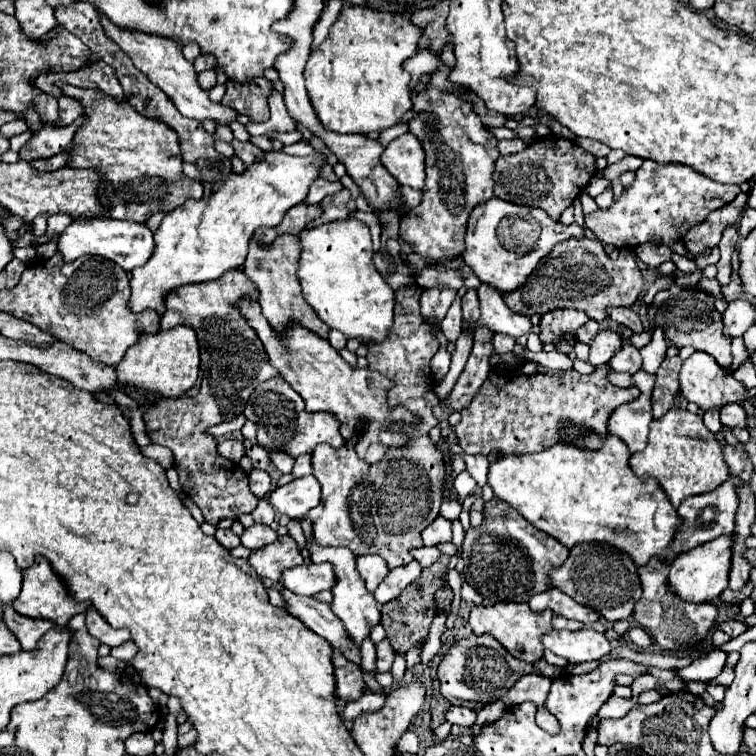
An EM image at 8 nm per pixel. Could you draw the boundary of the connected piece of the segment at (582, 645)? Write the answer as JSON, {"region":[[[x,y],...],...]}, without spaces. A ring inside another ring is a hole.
{"region":[[[552,630],[542,638],[544,648],[552,650],[554,654],[566,658],[570,664],[584,664],[598,660],[610,652],[610,642],[604,634],[596,630]]]}

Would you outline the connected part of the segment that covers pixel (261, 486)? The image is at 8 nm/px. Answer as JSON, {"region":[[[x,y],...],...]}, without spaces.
{"region":[[[252,470],[250,472],[250,492],[256,498],[264,498],[270,492],[270,476],[262,470]]]}

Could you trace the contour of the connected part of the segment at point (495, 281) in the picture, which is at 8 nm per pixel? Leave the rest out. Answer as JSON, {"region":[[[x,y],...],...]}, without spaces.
{"region":[[[492,198],[476,206],[470,214],[466,230],[466,252],[462,258],[482,284],[492,286],[500,294],[508,294],[510,290],[518,290],[524,286],[534,266],[546,254],[550,254],[550,250],[558,242],[582,236],[584,234],[578,224],[562,226],[560,222],[554,222],[548,214],[544,214],[540,208],[518,206],[500,198]]]}

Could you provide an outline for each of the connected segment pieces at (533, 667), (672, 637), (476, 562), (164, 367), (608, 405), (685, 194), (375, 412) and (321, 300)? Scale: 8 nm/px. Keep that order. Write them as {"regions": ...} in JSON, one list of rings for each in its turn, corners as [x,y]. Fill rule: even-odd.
{"regions":[[[[474,634],[462,638],[458,644],[454,644],[444,660],[438,666],[438,680],[440,680],[440,692],[452,706],[466,706],[474,712],[482,710],[486,704],[500,700],[508,688],[524,674],[538,672],[548,678],[556,678],[560,670],[544,660],[538,660],[534,664],[518,662],[510,656],[510,652],[504,650],[500,642],[496,642],[490,634],[484,634],[476,638]]],[[[652,558],[646,566],[638,566],[638,576],[642,582],[642,596],[634,606],[632,618],[648,630],[654,642],[664,650],[686,650],[690,646],[698,646],[708,630],[714,626],[718,610],[710,604],[688,604],[682,602],[668,586],[668,572],[670,564],[662,562],[660,558]]],[[[498,498],[484,504],[484,516],[492,518],[484,518],[478,528],[468,528],[462,546],[466,582],[482,594],[484,604],[528,602],[534,594],[548,590],[548,570],[562,566],[562,562],[568,558],[568,548],[556,538],[550,538],[550,534],[542,534],[542,530],[530,526],[528,522],[526,528],[524,524],[516,526],[520,528],[520,532],[516,532],[518,536],[510,534],[510,518],[522,516]]],[[[178,324],[170,330],[158,330],[154,334],[144,332],[140,342],[136,342],[124,356],[124,360],[116,366],[118,380],[126,386],[126,394],[134,400],[142,402],[146,392],[162,394],[164,398],[178,398],[190,390],[198,378],[200,370],[200,354],[198,354],[198,338],[196,332],[186,326]]],[[[526,362],[520,368],[520,378],[512,376],[506,388],[496,388],[488,380],[482,384],[472,404],[462,410],[462,420],[454,426],[458,444],[466,454],[522,454],[540,452],[558,442],[560,424],[582,424],[590,432],[582,438],[582,446],[600,448],[608,428],[608,416],[614,408],[628,404],[640,396],[636,386],[616,388],[608,382],[610,366],[598,366],[594,374],[582,376],[576,370],[556,372],[546,370],[538,362]]],[[[644,160],[644,164],[636,170],[634,182],[628,188],[624,188],[622,196],[614,198],[614,202],[606,210],[598,208],[596,212],[592,212],[592,216],[586,216],[592,218],[592,224],[586,226],[594,230],[602,244],[614,248],[632,248],[644,242],[670,246],[682,240],[692,226],[704,222],[712,210],[726,206],[738,194],[740,186],[718,184],[710,178],[704,178],[688,166],[660,166],[652,160]]],[[[240,298],[236,308],[240,310],[242,318],[246,318],[248,326],[258,334],[258,338],[264,344],[264,350],[268,354],[270,364],[280,372],[280,376],[302,396],[306,402],[308,412],[330,412],[340,420],[340,434],[344,438],[350,438],[356,434],[356,424],[362,422],[364,430],[360,436],[360,444],[356,444],[358,456],[366,462],[380,462],[384,452],[390,446],[402,446],[408,436],[406,434],[394,434],[386,432],[386,426],[390,426],[392,420],[408,420],[418,422],[414,414],[410,414],[406,408],[396,406],[388,408],[386,404],[386,392],[392,388],[392,382],[368,368],[352,368],[346,360],[340,358],[340,354],[330,346],[328,338],[316,336],[310,330],[302,328],[298,322],[290,322],[284,332],[276,332],[268,320],[260,312],[260,304],[256,298]]],[[[356,218],[334,220],[330,224],[320,224],[310,230],[302,230],[298,234],[300,240],[300,260],[298,260],[298,280],[302,286],[302,294],[318,318],[330,328],[340,330],[346,338],[360,340],[384,340],[392,326],[394,318],[394,290],[384,282],[372,262],[372,240],[370,230]]]]}

